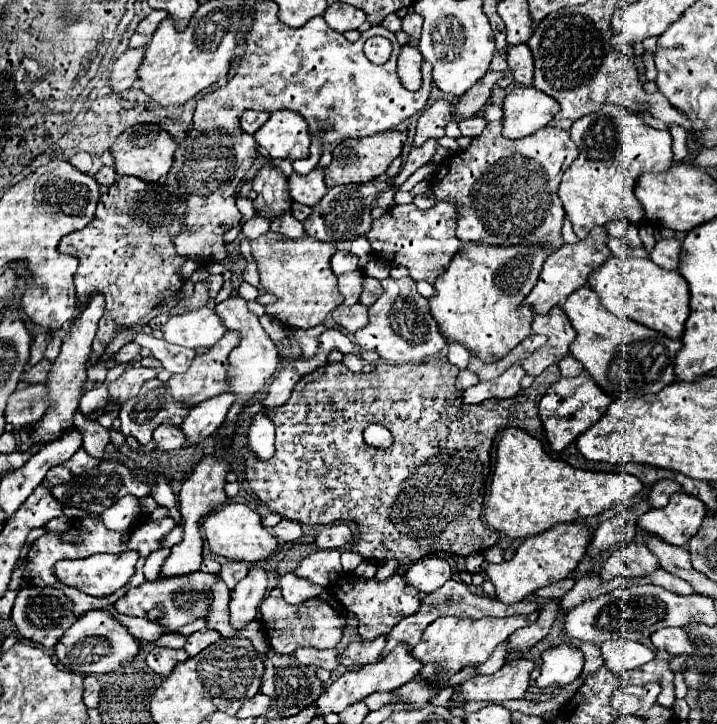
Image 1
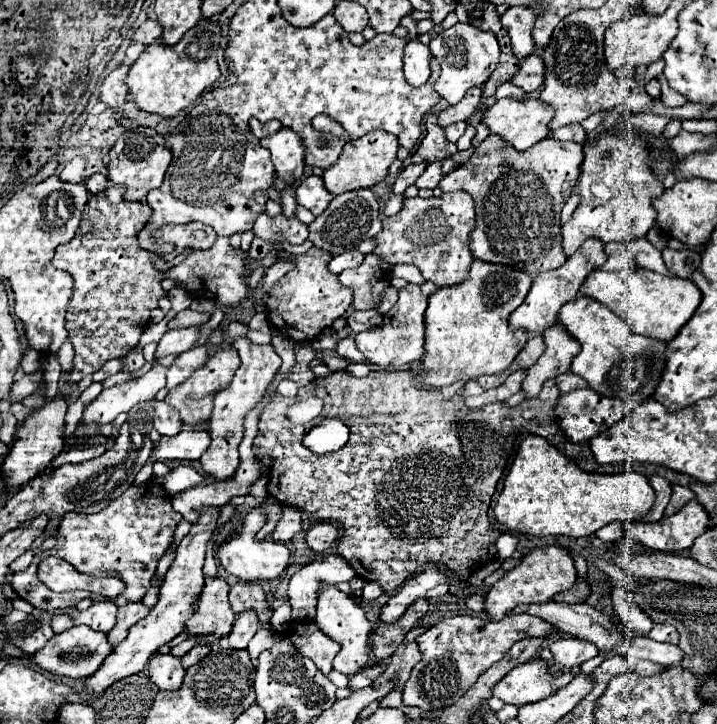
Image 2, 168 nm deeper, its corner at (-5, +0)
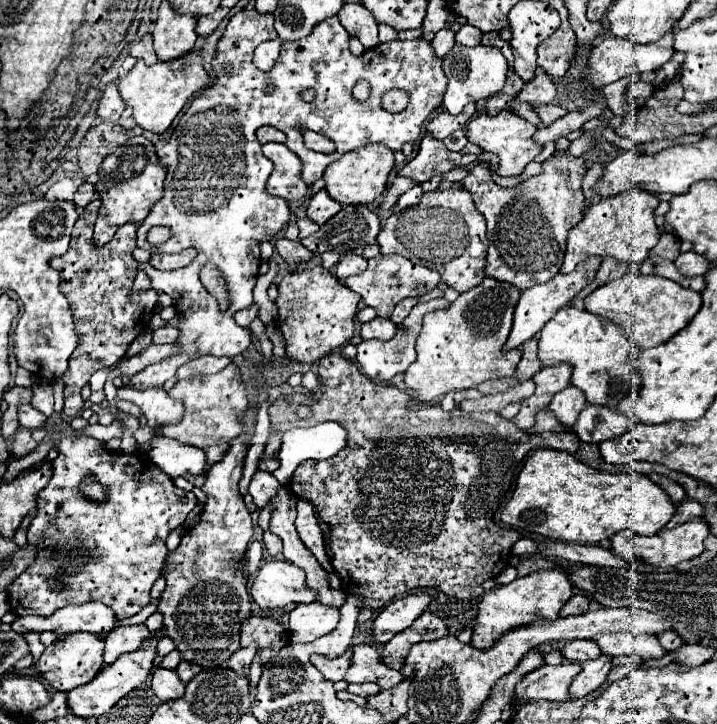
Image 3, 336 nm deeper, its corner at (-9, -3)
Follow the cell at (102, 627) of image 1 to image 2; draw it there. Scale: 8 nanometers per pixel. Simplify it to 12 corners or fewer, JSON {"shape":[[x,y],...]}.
{"shape":[[87,625],[53,635],[31,663],[85,679],[111,649]]}

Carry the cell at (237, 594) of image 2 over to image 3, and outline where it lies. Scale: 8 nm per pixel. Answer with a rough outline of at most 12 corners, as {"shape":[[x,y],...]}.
{"shape":[[251,614],[241,646],[257,642],[265,664],[289,642],[275,618]]}

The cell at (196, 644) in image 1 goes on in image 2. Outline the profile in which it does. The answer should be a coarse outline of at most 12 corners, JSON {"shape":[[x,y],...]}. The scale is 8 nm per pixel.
{"shape":[[195,647],[181,657],[183,667],[199,663],[211,647]]}

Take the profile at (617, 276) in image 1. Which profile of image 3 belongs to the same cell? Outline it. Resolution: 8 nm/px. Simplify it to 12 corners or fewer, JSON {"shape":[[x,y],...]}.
{"shape":[[625,274],[585,310],[619,324],[639,350],[683,330],[701,294]]}

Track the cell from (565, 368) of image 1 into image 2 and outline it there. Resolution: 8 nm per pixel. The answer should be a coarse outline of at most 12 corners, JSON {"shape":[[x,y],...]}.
{"shape":[[573,373],[555,379],[561,395],[585,389],[587,381]]}

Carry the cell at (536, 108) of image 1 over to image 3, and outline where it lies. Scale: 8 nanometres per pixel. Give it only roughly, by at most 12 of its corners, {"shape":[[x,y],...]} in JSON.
{"shape":[[513,110],[481,114],[467,138],[517,176],[543,150],[537,126]]}

